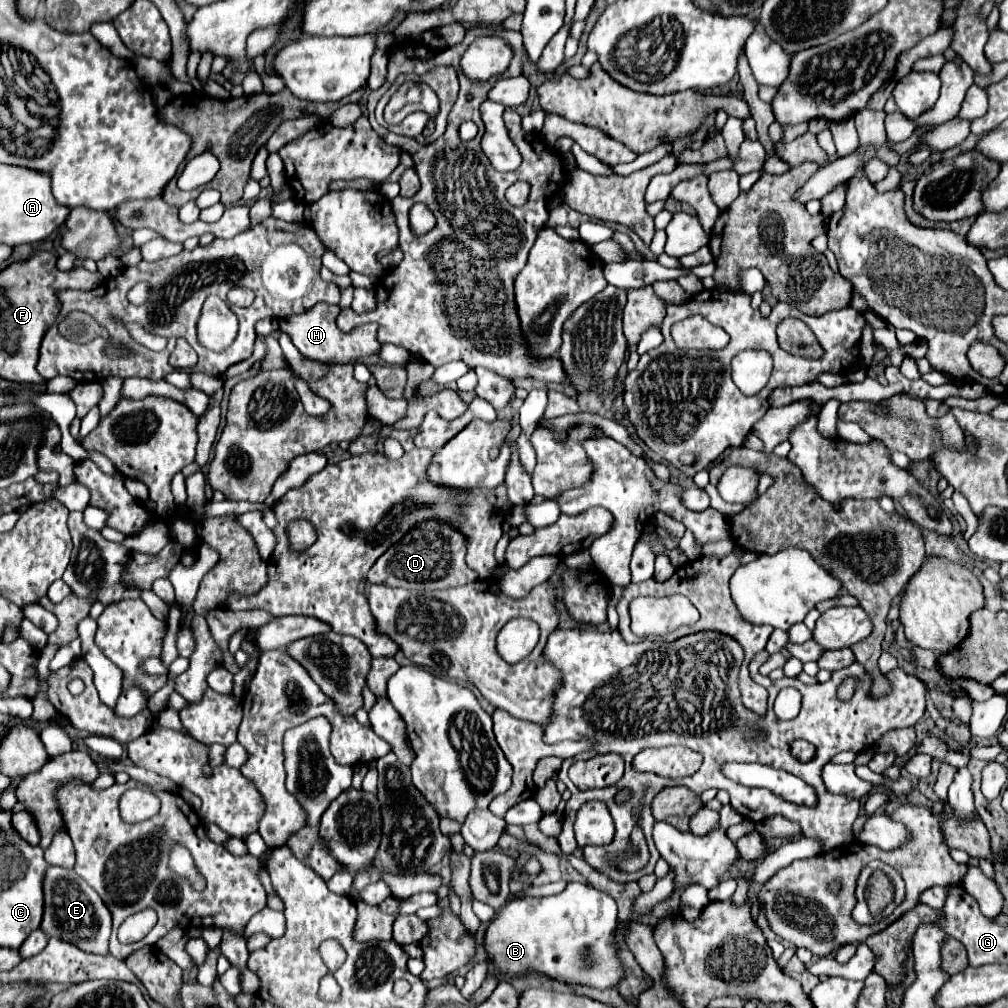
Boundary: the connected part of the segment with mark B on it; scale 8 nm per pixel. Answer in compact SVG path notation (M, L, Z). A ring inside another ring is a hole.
M569 882L561 894L547 898L519 898L501 908L499 916L489 924L485 934L485 948L491 962L509 976L523 976L527 970L563 980L569 984L589 984L595 988L615 988L623 978L623 966L617 960L617 946L613 946L613 930L617 926L615 900L593 886Z

